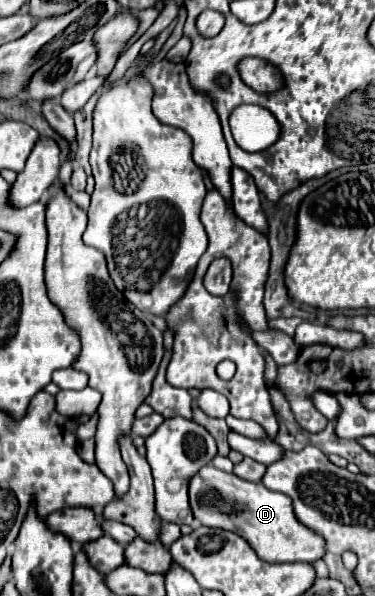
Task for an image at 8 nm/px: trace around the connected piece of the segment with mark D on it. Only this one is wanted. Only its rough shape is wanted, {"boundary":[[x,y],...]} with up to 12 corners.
{"boundary":[[214,466],[190,478],[204,526],[266,562],[314,562],[322,538],[286,494]]}

